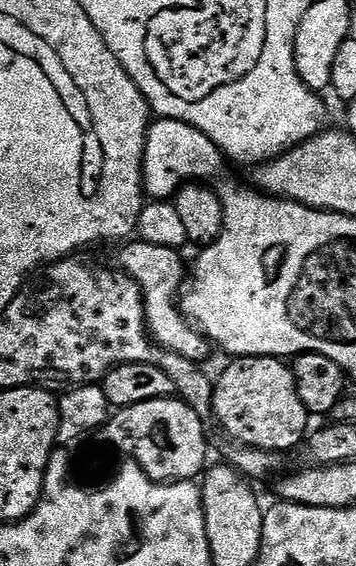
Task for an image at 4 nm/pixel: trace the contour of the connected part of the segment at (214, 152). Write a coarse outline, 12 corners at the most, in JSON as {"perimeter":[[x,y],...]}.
{"perimeter":[[150,121],[144,193],[172,199],[186,182],[213,180],[221,151],[199,128]]}

